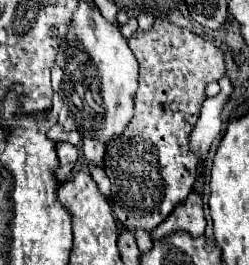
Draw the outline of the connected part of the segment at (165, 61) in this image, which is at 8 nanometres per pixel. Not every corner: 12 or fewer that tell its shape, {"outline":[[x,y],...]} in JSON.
{"outline":[[137,29],[135,115],[107,143],[109,203],[153,231],[193,189],[213,43]]}

